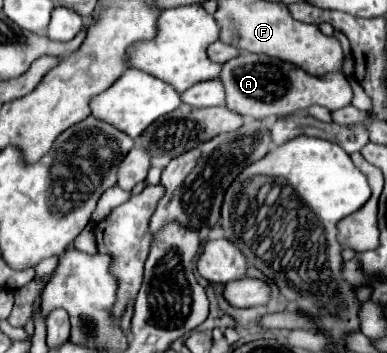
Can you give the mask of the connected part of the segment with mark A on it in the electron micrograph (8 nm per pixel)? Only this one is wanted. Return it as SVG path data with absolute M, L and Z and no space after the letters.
M242 52L242 56L236 56L222 66L220 80L226 88L228 110L250 118L290 116L292 112L308 108L312 104L324 106L328 110L338 110L348 106L352 100L352 88L340 72L338 74L330 72L328 76L318 78L318 76L310 76L300 68L288 70L288 62L278 62L276 58L270 58L266 54L258 56L258 54Z

